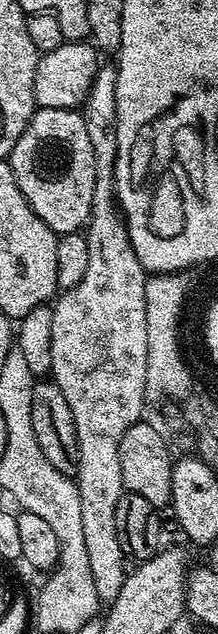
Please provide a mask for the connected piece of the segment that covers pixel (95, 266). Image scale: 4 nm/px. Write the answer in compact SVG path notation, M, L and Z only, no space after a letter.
M104 63L93 78L93 86L87 101L81 109L85 130L89 130L89 142L93 142L93 162L95 163L95 185L93 186L93 206L91 218L85 225L85 235L89 242L89 267L85 278L77 286L66 289L53 304L53 381L65 394L65 399L73 414L76 427L79 464L77 483L81 494L81 519L85 533L85 548L89 550L89 566L93 570L93 580L97 586L100 601L112 602L121 594L123 581L127 579L128 569L123 568L125 553L117 538L117 502L124 494L121 478L121 437L129 426L140 423L143 403L149 400L147 391L147 355L149 354L149 334L145 322L145 282L148 273L137 258L129 242L127 226L117 207L115 198L115 163L119 157L117 146L117 74L114 63Z

